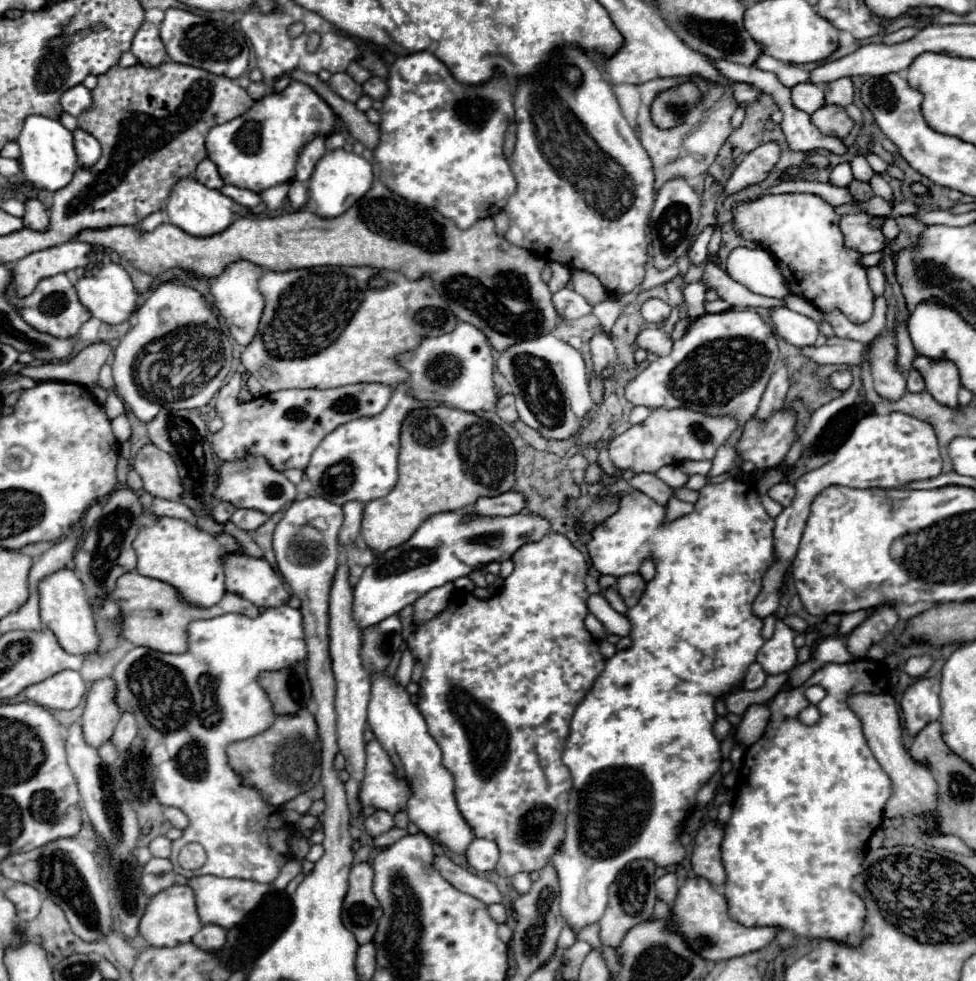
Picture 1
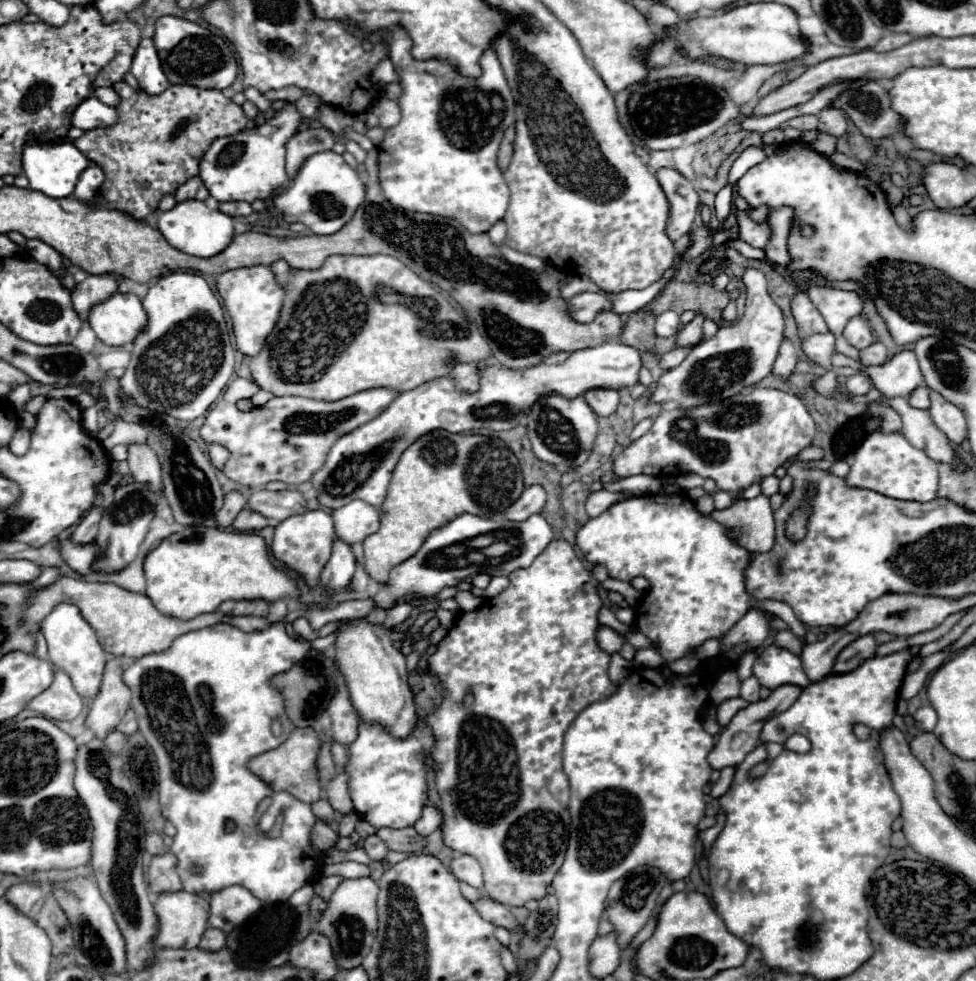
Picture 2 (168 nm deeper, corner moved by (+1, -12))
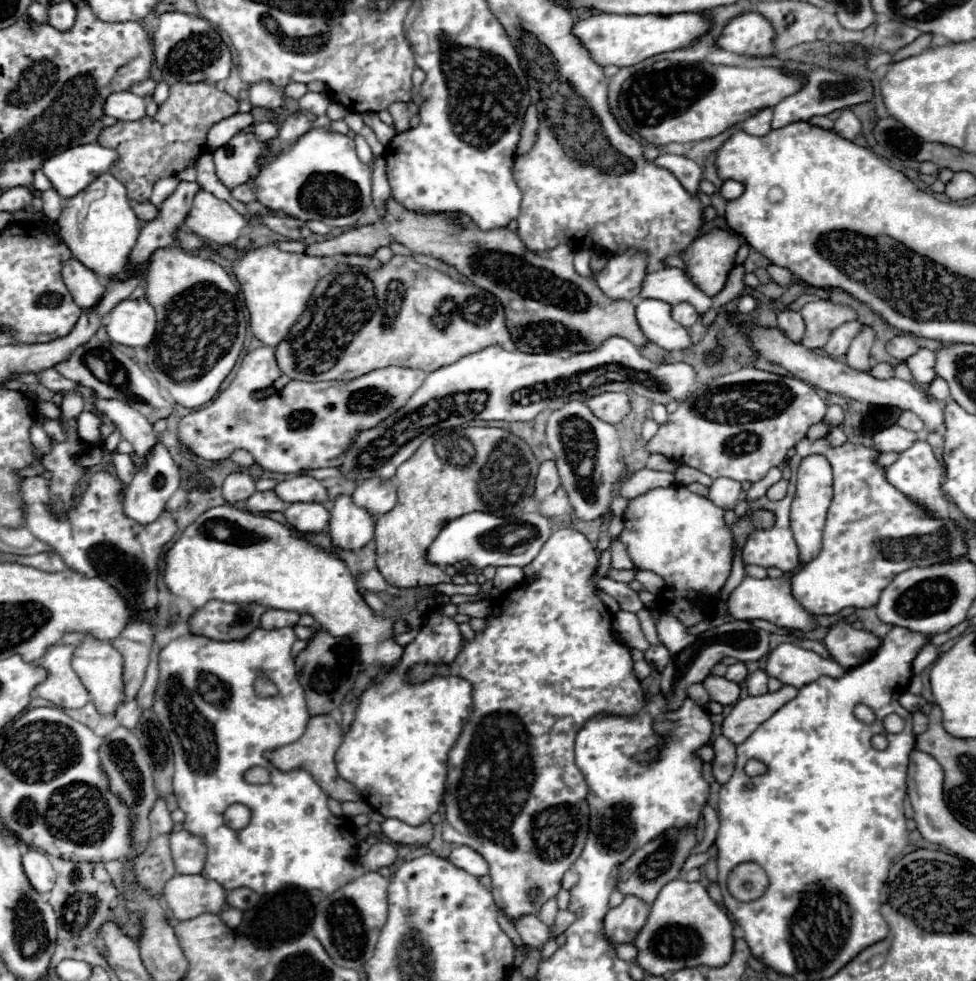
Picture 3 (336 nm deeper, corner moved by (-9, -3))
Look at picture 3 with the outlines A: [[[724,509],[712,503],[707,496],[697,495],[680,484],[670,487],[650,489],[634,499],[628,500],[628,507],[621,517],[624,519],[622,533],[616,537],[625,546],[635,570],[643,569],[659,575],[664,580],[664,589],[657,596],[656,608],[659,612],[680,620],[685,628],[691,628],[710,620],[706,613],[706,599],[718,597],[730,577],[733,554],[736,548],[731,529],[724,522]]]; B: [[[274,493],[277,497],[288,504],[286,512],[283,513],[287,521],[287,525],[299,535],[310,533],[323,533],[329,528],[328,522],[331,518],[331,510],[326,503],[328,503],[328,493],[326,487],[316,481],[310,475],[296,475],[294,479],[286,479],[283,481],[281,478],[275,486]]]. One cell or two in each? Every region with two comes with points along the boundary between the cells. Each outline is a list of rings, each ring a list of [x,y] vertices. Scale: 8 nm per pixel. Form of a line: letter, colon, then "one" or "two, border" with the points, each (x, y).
A: one
B: two, border (288, 504), (291, 502), (309, 501), (325, 504)

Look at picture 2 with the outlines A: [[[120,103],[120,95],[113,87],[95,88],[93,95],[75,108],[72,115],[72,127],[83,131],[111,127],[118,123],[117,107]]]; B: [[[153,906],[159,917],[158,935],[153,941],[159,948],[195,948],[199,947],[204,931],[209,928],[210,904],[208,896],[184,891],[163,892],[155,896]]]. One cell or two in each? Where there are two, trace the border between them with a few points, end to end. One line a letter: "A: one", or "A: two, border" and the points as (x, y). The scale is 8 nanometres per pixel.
A: two, border (93, 96), (107, 105), (116, 107)
B: one

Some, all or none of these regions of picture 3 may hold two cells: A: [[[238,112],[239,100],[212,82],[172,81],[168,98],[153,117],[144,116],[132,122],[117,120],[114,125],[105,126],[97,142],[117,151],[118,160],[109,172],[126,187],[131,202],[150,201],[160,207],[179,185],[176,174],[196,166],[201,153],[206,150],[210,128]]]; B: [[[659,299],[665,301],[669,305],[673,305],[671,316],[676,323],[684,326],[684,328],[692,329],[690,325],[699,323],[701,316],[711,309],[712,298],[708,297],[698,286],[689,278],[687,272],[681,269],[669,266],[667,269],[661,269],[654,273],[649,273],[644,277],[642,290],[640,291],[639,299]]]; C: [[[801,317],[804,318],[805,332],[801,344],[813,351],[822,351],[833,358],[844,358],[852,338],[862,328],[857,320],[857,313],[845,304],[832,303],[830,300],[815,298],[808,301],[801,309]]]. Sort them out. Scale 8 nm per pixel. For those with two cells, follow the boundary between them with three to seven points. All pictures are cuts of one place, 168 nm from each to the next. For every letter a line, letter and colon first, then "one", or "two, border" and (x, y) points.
A: two, border (175, 176), (160, 178), (152, 186), (149, 200)
B: two, border (673, 305), (682, 301), (688, 302), (701, 315)
C: two, border (856, 320), (853, 319), (840, 323), (828, 335), (821, 348), (822, 350)

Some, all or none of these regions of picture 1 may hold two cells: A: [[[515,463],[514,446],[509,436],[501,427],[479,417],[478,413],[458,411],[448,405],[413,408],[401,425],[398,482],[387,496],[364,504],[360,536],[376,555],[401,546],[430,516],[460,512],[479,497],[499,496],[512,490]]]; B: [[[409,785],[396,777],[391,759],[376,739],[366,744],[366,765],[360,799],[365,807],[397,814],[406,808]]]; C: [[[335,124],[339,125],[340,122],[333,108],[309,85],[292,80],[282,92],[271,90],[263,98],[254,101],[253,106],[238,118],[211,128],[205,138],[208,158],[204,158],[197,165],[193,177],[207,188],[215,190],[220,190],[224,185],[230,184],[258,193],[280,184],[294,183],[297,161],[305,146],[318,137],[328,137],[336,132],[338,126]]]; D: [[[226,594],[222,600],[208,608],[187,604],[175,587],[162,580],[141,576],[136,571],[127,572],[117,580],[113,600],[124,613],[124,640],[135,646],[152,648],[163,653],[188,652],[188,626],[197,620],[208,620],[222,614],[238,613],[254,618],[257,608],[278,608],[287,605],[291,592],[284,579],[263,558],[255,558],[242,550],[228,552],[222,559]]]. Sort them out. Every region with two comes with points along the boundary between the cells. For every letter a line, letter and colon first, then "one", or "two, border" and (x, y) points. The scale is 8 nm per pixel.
A: one
B: one
C: two, border (208, 158), (219, 170), (220, 177), (225, 184)
D: two, border (226, 592), (231, 591), (241, 595), (257, 607)

